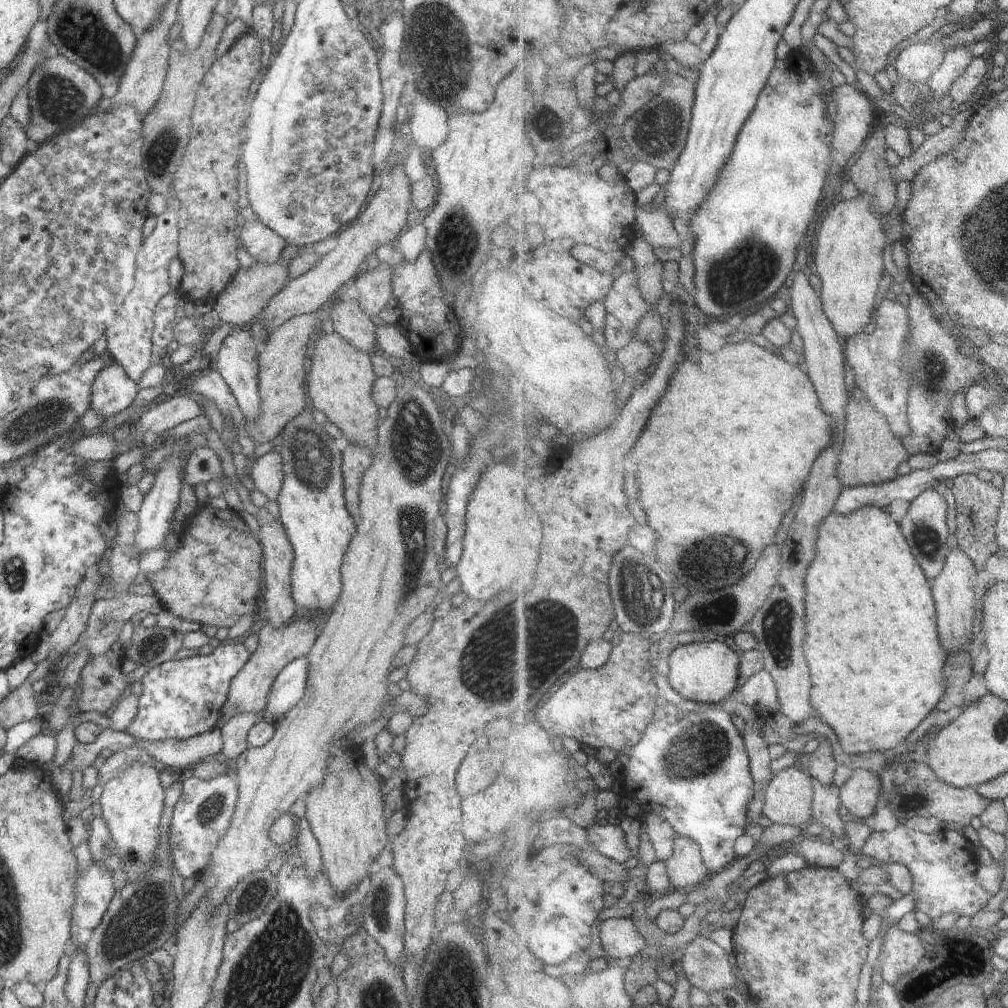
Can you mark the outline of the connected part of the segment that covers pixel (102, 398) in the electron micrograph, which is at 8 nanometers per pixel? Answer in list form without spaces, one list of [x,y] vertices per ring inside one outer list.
[[[112,360],[98,372],[92,384],[90,406],[94,412],[98,412],[98,416],[110,418],[117,412],[126,410],[134,402],[138,391],[139,388],[126,376],[122,365]]]

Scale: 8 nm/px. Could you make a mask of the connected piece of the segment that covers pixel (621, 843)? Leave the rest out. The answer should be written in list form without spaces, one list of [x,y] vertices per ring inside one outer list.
[[[621,824],[594,826],[592,830],[585,832],[585,836],[594,842],[601,854],[613,861],[618,860],[619,863],[630,860],[630,850],[626,842],[628,838]]]

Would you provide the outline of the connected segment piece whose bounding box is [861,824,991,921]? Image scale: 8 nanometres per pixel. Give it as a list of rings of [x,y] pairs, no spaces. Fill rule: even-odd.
[[[899,824],[893,831],[874,832],[861,853],[870,862],[908,866],[914,875],[914,890],[911,893],[918,896],[918,910],[932,919],[956,912],[963,921],[987,908],[988,901],[991,901],[991,895],[980,885],[978,878],[981,867],[978,851],[979,847],[974,846],[964,834],[946,829],[931,835]]]

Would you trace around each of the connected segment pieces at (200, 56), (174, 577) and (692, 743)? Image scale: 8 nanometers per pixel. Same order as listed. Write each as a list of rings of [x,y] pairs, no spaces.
[[[215,11],[204,31],[200,44],[194,50],[186,48],[181,33],[171,43],[168,72],[164,79],[162,92],[158,102],[152,106],[143,120],[142,160],[144,161],[146,180],[148,180],[152,193],[171,196],[172,176],[174,176],[174,172],[177,172],[182,156],[186,154],[184,150],[186,150],[186,144],[190,138],[190,114],[193,112],[192,106],[195,106],[197,90],[204,81],[206,72],[215,63],[216,48],[227,25],[226,18]]]
[[[211,504],[200,505],[184,524],[179,539],[179,548],[167,552],[166,566],[157,572],[146,573],[154,596],[158,598],[164,610],[172,612],[182,620],[201,625],[211,624],[216,628],[232,628],[243,615],[260,614],[258,607],[265,592],[261,570],[262,547],[235,510],[230,507],[219,509]]]
[[[716,708],[703,713],[696,712],[675,723],[669,723],[666,719],[654,719],[646,728],[642,742],[630,750],[629,760],[630,766],[624,772],[624,792],[628,792],[632,782],[640,782],[636,802],[640,802],[646,812],[660,814],[660,817],[668,820],[679,835],[690,836],[698,841],[703,849],[704,862],[711,873],[729,868],[739,859],[734,846],[738,838],[746,834],[748,806],[757,794],[757,786],[745,734],[736,728],[731,710]]]

